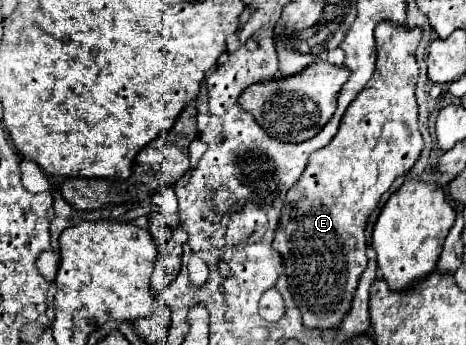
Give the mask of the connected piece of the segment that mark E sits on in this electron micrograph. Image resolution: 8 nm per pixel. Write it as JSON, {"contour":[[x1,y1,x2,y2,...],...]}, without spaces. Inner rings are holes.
{"contour":[[392,21,378,23,376,73,368,81,366,89,346,109,334,139,326,147,310,155,306,171,286,195,272,247,286,261,288,289,296,305,300,307,302,321,306,327,332,329,342,321,342,317,350,309,350,301,356,291,358,279,368,263,366,235,364,235,366,221,370,213,376,209,380,197,392,187,392,183,398,177,406,175,416,163,416,159,420,157,422,135,418,131,418,105,414,97,414,87,418,79,416,47,420,39,422,39,420,27,404,27]]}

